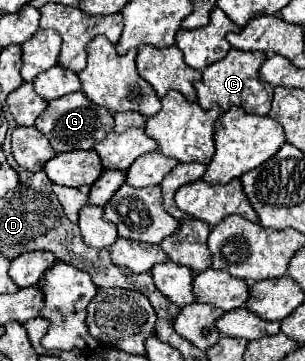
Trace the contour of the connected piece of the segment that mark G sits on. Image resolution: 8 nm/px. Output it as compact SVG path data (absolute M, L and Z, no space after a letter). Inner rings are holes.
M83 92L67 94L57 100L51 100L47 110L37 118L35 128L43 132L49 144L57 152L71 152L71 150L93 150L93 146L103 140L113 130L113 116L109 110L91 102Z

